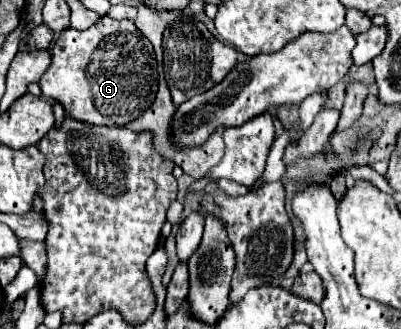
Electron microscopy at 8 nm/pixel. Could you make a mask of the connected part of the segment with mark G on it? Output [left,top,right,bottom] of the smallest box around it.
[40,18,158,126]

